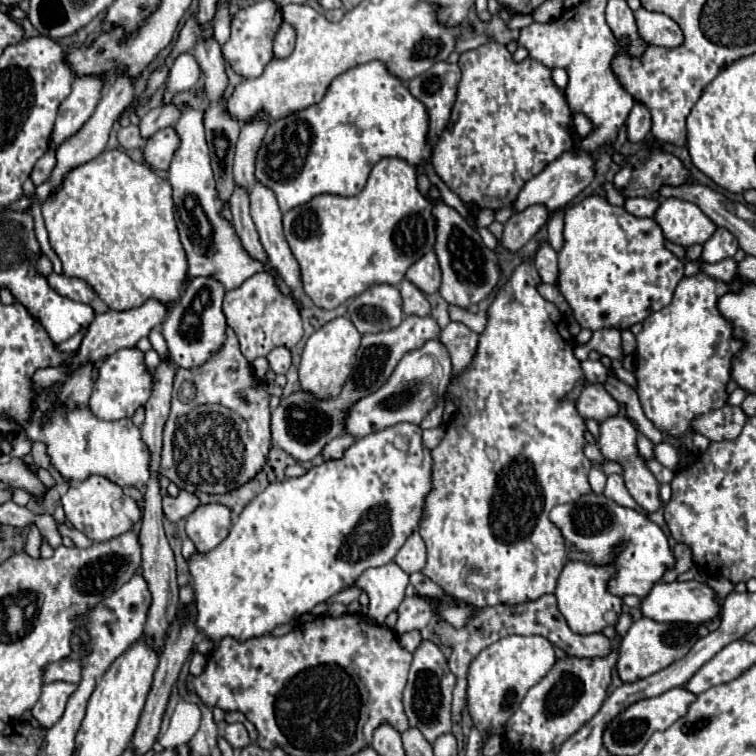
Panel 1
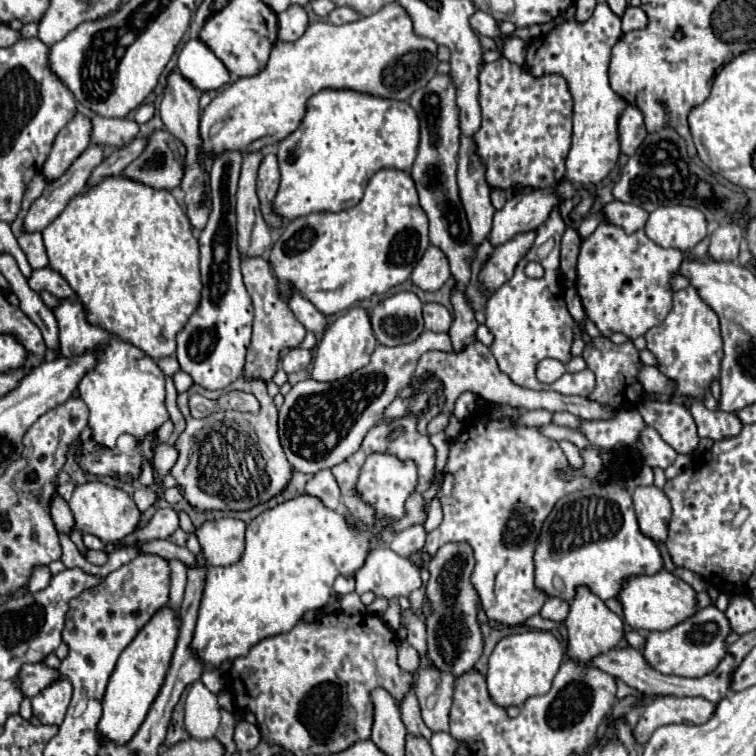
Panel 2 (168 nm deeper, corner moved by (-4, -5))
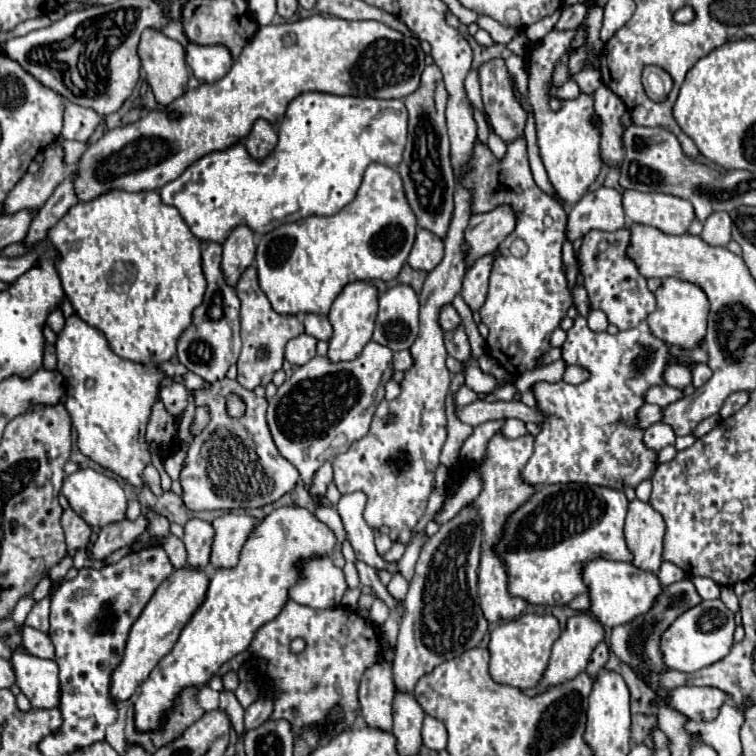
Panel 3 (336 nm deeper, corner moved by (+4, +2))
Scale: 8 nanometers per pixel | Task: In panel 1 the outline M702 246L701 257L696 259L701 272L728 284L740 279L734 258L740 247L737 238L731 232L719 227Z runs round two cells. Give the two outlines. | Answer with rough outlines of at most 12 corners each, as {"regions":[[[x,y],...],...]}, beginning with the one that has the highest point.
{"regions":[[[717,228],[702,246],[700,258],[717,263],[734,258],[737,238]],[[699,258],[701,272],[730,284],[740,279],[735,258],[707,263]]]}

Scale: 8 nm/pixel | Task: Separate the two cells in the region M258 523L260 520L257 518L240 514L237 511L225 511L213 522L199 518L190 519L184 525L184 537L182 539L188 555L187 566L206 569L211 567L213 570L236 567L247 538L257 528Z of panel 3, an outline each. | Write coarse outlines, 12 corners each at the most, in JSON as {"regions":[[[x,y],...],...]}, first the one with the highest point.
{"regions":[[[225,511],[212,522],[211,569],[236,567],[257,518]],[[199,518],[184,525],[187,566],[209,569],[215,528]]]}

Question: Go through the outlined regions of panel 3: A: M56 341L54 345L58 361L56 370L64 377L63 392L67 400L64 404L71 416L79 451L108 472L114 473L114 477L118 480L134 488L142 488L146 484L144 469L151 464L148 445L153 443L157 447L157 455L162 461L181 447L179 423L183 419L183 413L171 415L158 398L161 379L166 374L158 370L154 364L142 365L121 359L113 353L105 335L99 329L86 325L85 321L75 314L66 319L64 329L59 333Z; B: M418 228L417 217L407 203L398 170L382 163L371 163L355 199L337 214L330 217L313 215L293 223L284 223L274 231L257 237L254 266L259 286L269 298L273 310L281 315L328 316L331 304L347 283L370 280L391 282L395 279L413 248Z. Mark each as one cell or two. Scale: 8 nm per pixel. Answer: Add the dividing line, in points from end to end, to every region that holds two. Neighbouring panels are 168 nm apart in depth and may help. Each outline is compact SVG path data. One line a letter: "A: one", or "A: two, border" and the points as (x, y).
A: two, border (157, 397), (148, 414), (144, 430), (144, 440), (148, 444)
B: one

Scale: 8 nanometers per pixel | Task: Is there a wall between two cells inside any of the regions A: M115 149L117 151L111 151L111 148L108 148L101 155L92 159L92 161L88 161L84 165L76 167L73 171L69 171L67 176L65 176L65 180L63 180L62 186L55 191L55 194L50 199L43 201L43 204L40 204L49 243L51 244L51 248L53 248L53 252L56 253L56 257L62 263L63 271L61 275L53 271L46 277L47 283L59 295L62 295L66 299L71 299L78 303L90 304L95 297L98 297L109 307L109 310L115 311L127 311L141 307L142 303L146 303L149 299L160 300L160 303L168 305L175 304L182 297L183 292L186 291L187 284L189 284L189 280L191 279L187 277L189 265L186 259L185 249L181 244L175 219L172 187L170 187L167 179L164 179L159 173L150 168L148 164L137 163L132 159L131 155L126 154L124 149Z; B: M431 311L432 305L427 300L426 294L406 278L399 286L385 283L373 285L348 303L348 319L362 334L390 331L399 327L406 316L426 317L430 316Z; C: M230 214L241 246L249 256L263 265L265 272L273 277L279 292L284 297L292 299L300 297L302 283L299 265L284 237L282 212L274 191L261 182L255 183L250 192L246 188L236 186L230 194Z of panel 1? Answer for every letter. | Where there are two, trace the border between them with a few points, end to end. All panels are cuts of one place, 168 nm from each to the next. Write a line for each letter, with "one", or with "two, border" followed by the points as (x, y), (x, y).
A: two, border (61, 274), (82, 279), (96, 296)
B: two, border (399, 286), (401, 307), (405, 316)
C: two, border (249, 192), (249, 213), (269, 264), (284, 280), (284, 283), (292, 291), (294, 298)

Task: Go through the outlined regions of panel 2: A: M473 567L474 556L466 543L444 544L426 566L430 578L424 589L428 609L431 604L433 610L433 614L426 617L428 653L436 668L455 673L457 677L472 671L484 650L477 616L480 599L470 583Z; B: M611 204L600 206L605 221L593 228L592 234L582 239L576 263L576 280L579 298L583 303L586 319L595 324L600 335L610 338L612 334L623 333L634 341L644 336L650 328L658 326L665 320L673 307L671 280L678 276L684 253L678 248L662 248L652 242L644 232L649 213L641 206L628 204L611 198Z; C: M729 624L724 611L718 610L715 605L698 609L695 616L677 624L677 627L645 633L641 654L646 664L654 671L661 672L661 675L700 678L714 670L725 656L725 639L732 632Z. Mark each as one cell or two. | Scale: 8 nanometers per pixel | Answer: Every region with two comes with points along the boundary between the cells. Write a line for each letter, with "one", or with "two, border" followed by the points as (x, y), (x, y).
A: one
B: two, border (605, 221), (615, 223), (629, 233), (636, 229), (643, 229)
C: one

